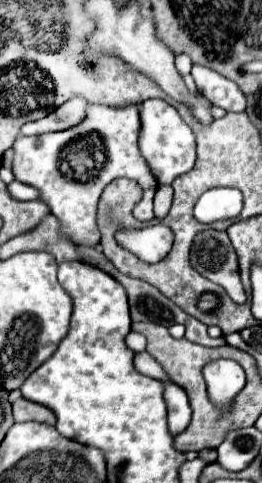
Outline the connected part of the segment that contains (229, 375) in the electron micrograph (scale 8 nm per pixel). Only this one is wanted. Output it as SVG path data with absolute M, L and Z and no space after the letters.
M214 360L206 364L204 380L214 406L226 410L232 398L244 388L244 370L234 360Z

